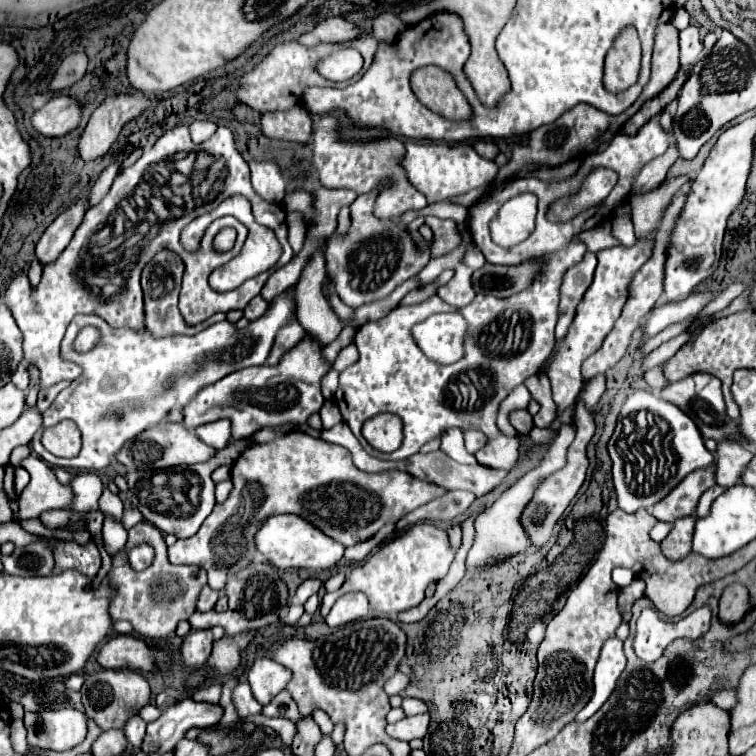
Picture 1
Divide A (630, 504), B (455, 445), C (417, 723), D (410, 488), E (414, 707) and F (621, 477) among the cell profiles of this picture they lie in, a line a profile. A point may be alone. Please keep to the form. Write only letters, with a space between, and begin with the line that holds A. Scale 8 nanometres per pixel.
A F
B
C
D
E

